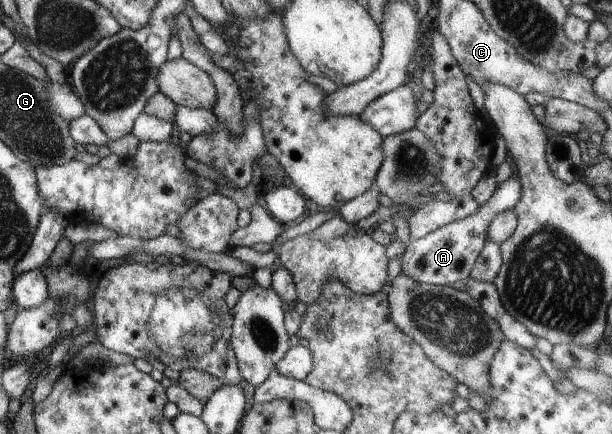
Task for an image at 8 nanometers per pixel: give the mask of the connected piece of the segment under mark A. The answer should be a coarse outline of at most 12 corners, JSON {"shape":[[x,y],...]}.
{"shape":[[513,174],[472,216],[411,240],[402,274],[450,286],[470,276],[491,220],[519,202]]}

